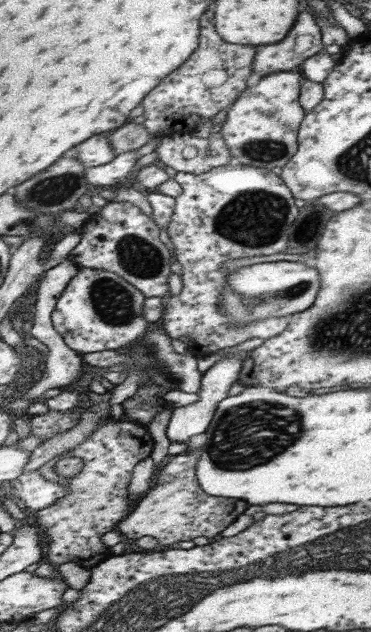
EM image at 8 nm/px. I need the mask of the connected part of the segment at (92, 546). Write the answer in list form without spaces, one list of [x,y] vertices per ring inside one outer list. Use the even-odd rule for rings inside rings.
[[[125,417],[124,421],[115,421],[114,419],[105,420],[101,427],[88,437],[84,443],[80,443],[78,447],[74,447],[72,451],[60,453],[56,455],[52,461],[48,461],[46,465],[40,467],[40,473],[44,474],[49,481],[59,482],[63,486],[71,489],[66,498],[56,501],[56,504],[50,505],[46,509],[42,509],[35,513],[37,523],[42,532],[46,533],[48,561],[53,564],[76,563],[82,567],[93,569],[96,565],[100,565],[103,561],[110,559],[113,555],[110,547],[102,541],[102,537],[106,533],[117,529],[120,521],[124,521],[130,515],[130,507],[132,507],[132,495],[129,491],[133,473],[136,466],[144,459],[150,457],[150,453],[154,451],[154,439],[150,435],[146,426],[132,422]],[[68,457],[78,457],[84,460],[84,468],[82,472],[76,476],[68,477],[56,471],[56,463]]]

